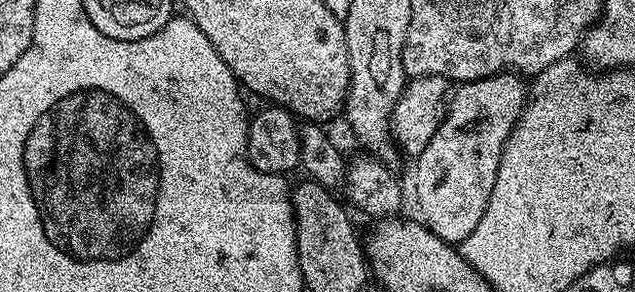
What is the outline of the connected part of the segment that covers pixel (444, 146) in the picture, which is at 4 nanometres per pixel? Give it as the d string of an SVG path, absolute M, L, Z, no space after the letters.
M508 71L492 77L482 77L479 81L460 84L456 88L459 90L456 93L454 90L450 98L447 115L437 127L437 135L429 139L429 147L425 147L425 151L421 151L421 155L414 162L415 197L419 200L420 211L423 212L422 224L442 241L461 243L469 235L473 235L473 227L481 223L481 215L485 215L489 195L493 195L495 172L499 169L503 144L509 139L515 119L519 116L529 92L523 81L522 76Z

